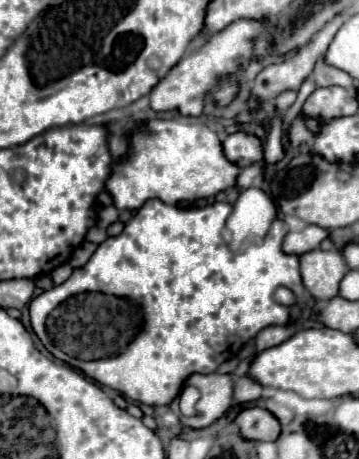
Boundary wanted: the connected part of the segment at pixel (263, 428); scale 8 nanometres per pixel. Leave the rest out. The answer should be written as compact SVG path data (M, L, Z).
M247 407L235 417L241 437L249 441L275 441L281 433L279 421L263 407Z

